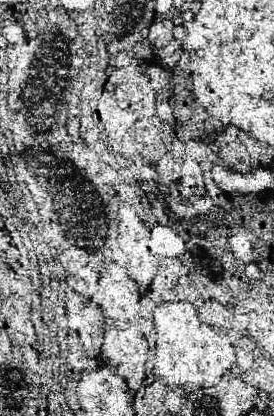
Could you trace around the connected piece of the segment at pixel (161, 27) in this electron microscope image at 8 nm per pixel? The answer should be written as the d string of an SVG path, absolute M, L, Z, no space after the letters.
M159 20L159 22L151 24L151 28L149 28L151 46L155 46L155 48L167 46L171 42L171 30L173 30L173 24L169 20Z

